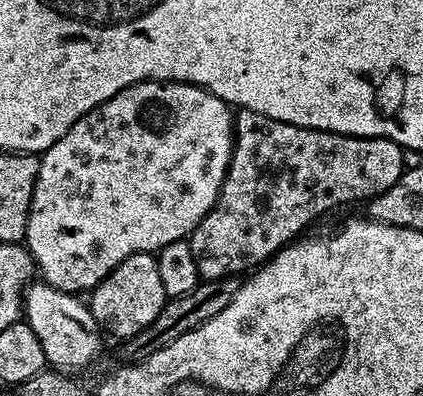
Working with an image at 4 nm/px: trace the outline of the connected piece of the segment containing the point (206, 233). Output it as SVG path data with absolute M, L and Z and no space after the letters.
M244 109L234 115L233 130L231 163L221 192L213 208L189 236L193 260L197 260L197 272L203 280L234 278L254 271L288 242L298 239L314 218L346 202L363 204L376 198L385 188L393 188L405 169L403 147L387 138L358 138L328 130L310 130Z

